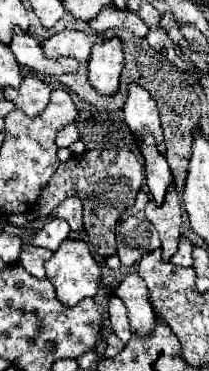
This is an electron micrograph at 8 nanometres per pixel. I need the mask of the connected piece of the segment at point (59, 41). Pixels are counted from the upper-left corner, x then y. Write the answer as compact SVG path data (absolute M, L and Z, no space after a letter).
M61 31L41 43L47 57L75 57L87 63L91 57L91 47L99 41L97 35L87 35L81 31Z

